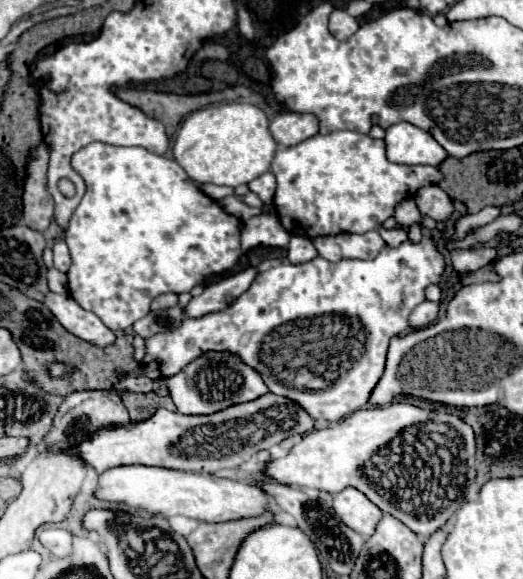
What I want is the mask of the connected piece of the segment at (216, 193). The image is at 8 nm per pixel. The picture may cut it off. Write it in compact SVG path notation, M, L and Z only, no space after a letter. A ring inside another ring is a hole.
M204 185L204 193L212 199L222 199L226 195L234 195L234 189L232 187L216 187L216 185Z

